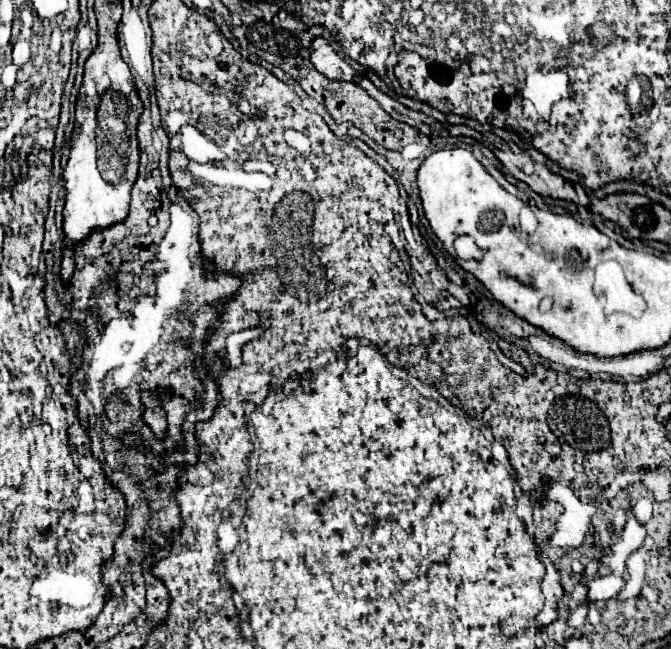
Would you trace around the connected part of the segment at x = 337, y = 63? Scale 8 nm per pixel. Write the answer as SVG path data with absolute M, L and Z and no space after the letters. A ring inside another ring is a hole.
M314 38L310 44L310 62L314 68L330 80L352 80L352 76L344 76L344 60L334 52L326 38Z

